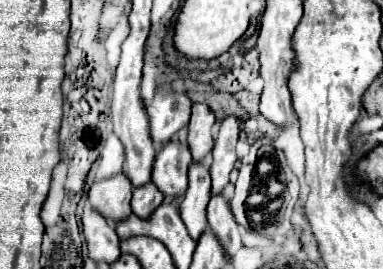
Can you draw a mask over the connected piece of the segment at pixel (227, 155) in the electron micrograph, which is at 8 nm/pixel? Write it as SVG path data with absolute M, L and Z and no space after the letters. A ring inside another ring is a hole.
M228 116L220 124L220 132L212 150L212 164L210 164L210 174L212 174L212 192L218 194L224 190L228 184L230 172L238 160L236 156L236 142L240 134L240 120L234 116Z

